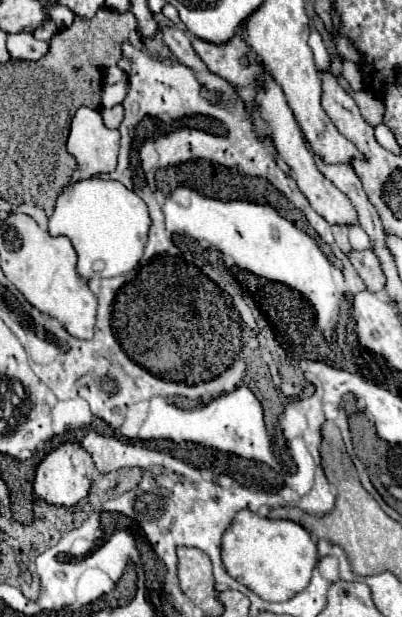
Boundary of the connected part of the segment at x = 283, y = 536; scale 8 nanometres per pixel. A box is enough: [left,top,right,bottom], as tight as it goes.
[222,509,318,601]

